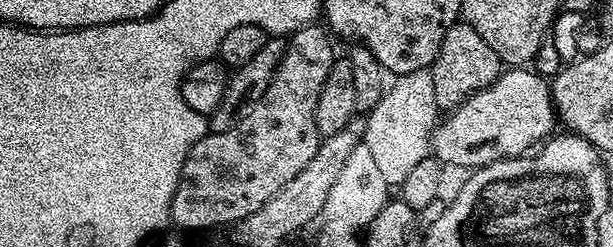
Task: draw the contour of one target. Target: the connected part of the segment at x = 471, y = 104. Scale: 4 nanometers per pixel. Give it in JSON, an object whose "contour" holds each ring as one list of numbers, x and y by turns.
{"contour":[[533,69,502,70,501,76,494,83,470,95,446,115,449,116,446,119,444,116,433,130,432,154,442,164,465,165,472,169,486,167,488,163,494,163,503,157,520,157,526,154,542,141,548,140,554,134,553,126,558,126,559,123,551,102,550,84]]}

